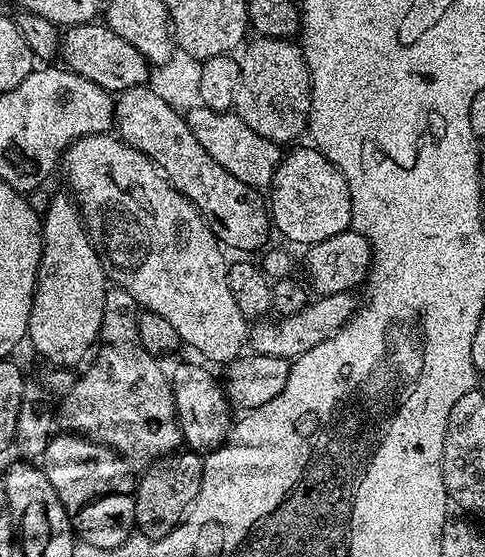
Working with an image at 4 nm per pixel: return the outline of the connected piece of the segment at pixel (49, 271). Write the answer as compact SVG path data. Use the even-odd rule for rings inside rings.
M68 194L55 196L49 208L43 211L41 242L37 288L29 304L27 339L47 362L57 367L73 367L85 354L88 356L98 342L107 280L93 242L85 231L81 211Z

